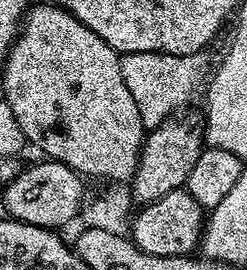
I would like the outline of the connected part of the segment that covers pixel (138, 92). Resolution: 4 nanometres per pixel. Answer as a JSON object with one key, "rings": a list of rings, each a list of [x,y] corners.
{"rings":[[[128,52],[120,55],[121,78],[125,78],[125,86],[129,86],[133,102],[137,102],[144,129],[155,128],[162,120],[168,120],[190,105],[187,103],[191,95],[203,80],[203,58],[199,54],[174,56],[164,52]]]}

